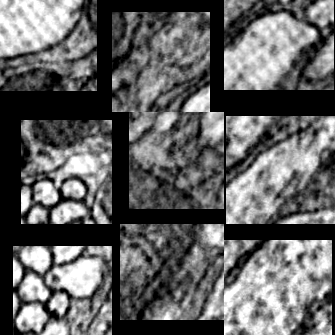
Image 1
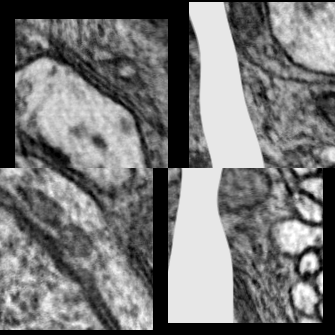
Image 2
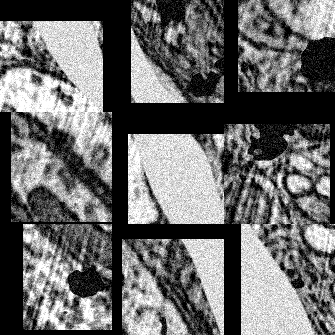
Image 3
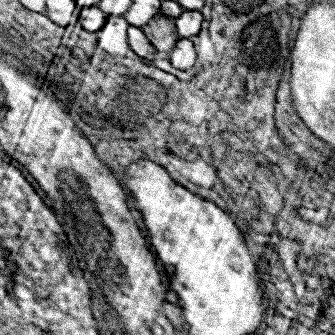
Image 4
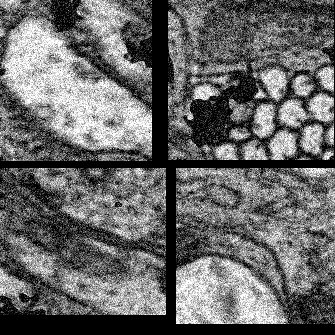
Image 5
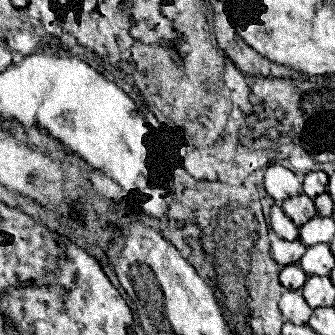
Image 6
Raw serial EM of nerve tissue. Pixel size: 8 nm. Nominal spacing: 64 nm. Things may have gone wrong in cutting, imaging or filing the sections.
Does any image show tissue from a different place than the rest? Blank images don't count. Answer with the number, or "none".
none

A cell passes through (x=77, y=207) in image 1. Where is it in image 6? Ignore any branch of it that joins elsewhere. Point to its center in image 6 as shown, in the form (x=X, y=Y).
(x=301, y=209)

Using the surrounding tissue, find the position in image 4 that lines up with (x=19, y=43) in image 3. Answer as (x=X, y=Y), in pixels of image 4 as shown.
(x=285, y=323)

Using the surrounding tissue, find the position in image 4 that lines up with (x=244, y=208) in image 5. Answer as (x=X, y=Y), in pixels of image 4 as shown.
(x=277, y=171)

